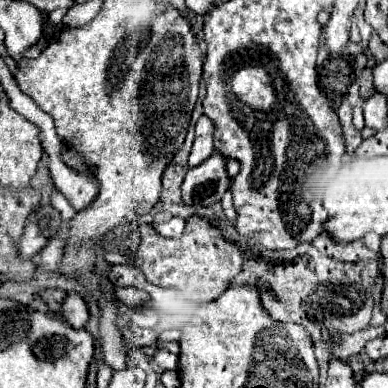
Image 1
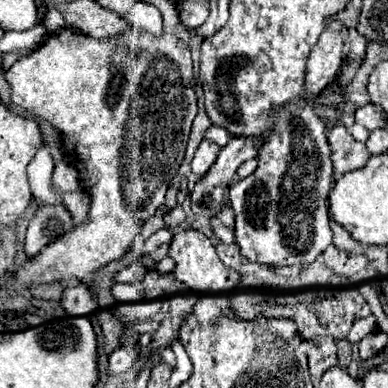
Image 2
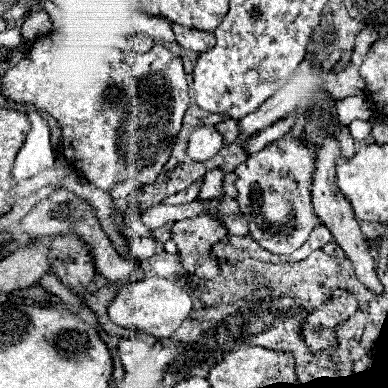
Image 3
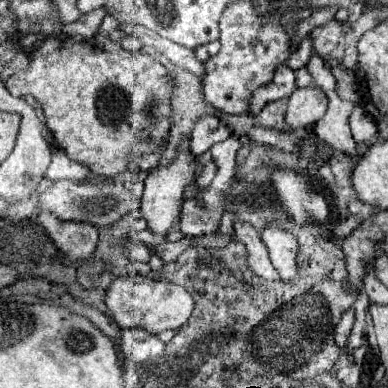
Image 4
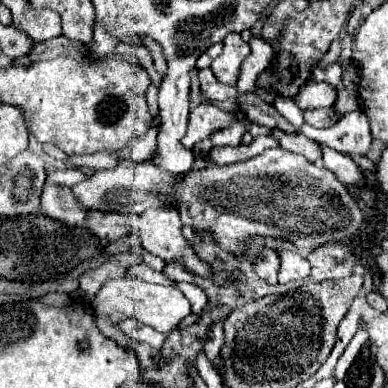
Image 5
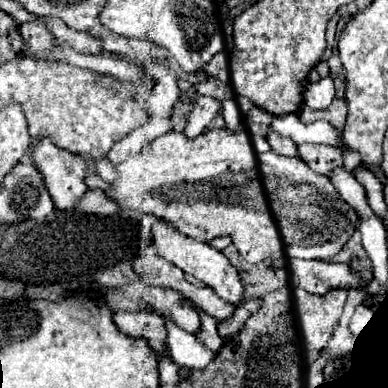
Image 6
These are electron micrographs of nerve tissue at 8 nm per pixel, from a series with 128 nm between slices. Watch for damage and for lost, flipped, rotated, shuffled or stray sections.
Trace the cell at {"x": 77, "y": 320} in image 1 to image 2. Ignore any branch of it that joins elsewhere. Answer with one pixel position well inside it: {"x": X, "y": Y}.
{"x": 77, "y": 302}

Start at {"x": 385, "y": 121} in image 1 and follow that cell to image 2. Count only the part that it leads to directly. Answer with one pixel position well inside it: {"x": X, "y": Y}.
{"x": 372, "y": 117}

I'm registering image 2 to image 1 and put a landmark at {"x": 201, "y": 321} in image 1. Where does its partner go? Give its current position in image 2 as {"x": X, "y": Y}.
{"x": 198, "y": 307}

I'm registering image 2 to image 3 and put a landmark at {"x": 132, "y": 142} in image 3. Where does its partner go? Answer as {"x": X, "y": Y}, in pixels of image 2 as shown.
{"x": 135, "y": 153}

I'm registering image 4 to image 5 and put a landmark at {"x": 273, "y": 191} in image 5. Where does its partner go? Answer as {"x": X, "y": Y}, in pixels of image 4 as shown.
{"x": 273, "y": 191}

